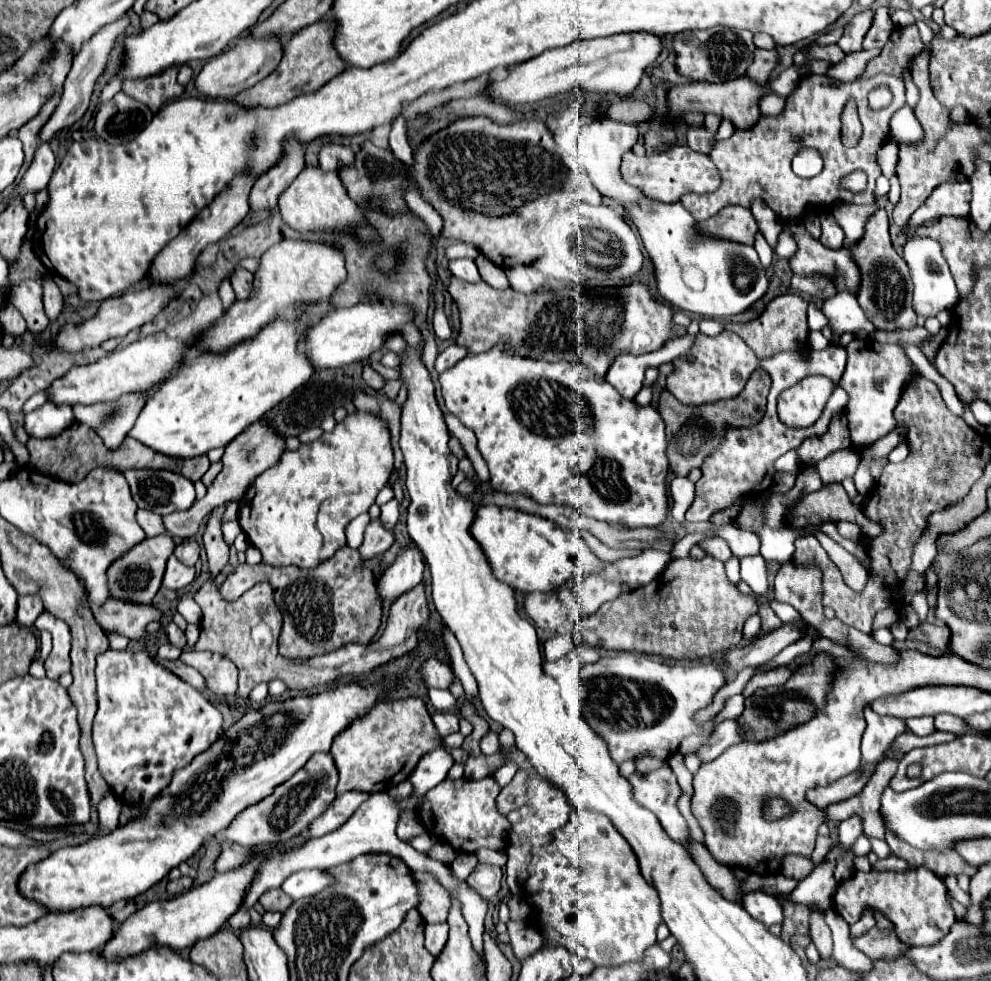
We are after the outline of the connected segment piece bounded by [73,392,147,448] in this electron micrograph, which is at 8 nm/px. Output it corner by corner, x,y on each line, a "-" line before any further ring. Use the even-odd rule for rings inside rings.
129,392
113,402
97,402
93,406
73,406
73,416
89,424
104,444
115,448
133,428
137,414
147,404
147,392

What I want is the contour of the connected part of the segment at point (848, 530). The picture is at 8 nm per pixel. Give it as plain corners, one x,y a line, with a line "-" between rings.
839,521
837,525
839,525
839,532
849,540
857,540
861,536
861,528
857,524
853,524
853,522

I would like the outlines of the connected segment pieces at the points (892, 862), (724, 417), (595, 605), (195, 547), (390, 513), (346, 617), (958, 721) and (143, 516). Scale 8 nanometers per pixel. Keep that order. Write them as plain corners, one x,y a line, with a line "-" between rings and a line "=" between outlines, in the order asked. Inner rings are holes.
892,854
886,859
877,860
877,862
873,864
873,870
905,871
909,868
911,868
911,866
905,862
905,860
=
757,368
747,380
747,386
743,388
743,392
731,400
721,400
705,406
685,406
677,402
677,398
673,398
671,392
665,390
659,398
659,414
663,416
667,426
667,444
669,444
667,456
675,476
687,476
693,468
699,468
703,460
721,444
725,430
757,424
763,418
769,388
771,388
769,374
763,368
=
585,578
585,580
575,581
572,591
575,594
575,602
581,606
583,616
595,614
603,602
613,600
621,594
623,584
609,584
601,578
=
193,539
183,540
177,548
175,548
175,556
187,564
187,566
195,566
195,562
200,558
200,545
=
393,498
393,500
389,500
387,504
383,504
381,506
381,522
385,524
385,526
395,526
395,522
397,522
397,518
399,518
399,502
=
343,546
333,558
309,570
299,570
297,566
265,566
263,562
249,566
243,562
225,578
219,586
219,594
223,600
235,602
261,580
273,586
277,608
285,620
279,636
279,654
285,658
327,654
349,642
369,644
381,626
383,606
373,572
363,566
359,550
349,546
=
937,714
935,716
935,730
963,734
967,730
967,726
965,726
965,720
963,718
957,718
953,714
=
137,510
135,514
139,526
145,530
147,536
157,536
157,534
165,534
165,528
163,528
163,518
149,512
149,510

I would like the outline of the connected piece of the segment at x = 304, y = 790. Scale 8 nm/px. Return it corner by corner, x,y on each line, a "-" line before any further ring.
323,752
313,754
309,762
293,778
289,778
289,782
283,782
269,798
241,812
217,836
217,840
221,844
237,844
243,848
257,846
257,844
287,842
327,810
327,806
335,800
335,786
337,786
337,768
333,764
331,754
323,754

